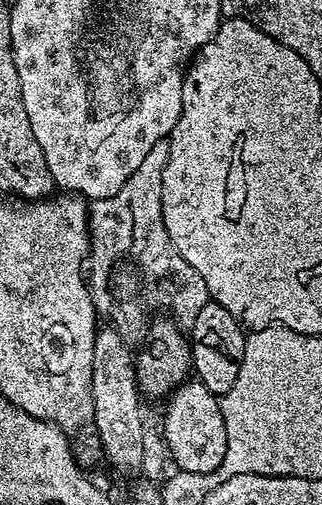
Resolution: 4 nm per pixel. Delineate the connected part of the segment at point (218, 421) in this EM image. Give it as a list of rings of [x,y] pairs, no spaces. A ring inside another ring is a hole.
[[[189,380],[177,386],[164,410],[164,442],[172,453],[175,469],[186,472],[214,472],[226,456],[226,420],[222,420],[220,398],[199,382]]]

